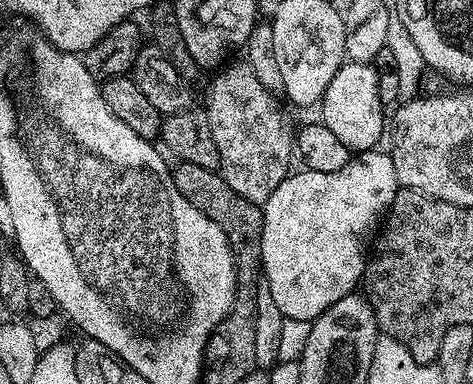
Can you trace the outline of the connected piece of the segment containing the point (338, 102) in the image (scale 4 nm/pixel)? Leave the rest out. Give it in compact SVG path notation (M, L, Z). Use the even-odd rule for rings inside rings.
M343 62L320 102L321 122L352 153L371 152L382 137L385 112L379 95L382 77L374 67L369 62Z

